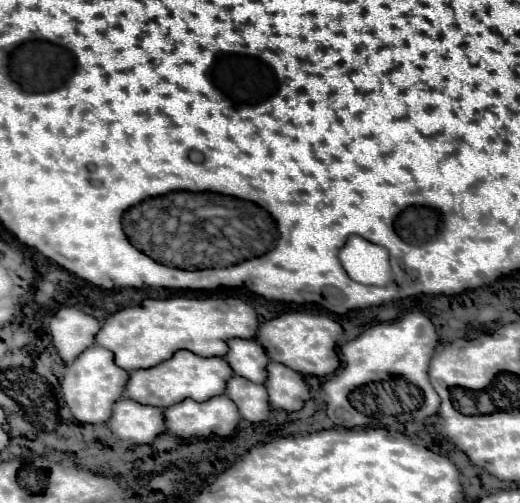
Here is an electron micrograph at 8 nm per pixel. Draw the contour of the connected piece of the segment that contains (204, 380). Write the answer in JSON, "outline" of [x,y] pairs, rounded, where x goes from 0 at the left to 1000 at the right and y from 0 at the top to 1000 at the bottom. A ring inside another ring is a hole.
{"outline":[[[362,696],[338,700],[327,716],[281,732],[281,736],[258,736],[250,740],[250,751],[238,767],[238,787],[281,803],[281,807],[300,807],[300,811],[323,811],[338,799],[350,799],[354,791],[369,791],[377,799],[396,799],[400,791],[412,791],[415,783],[431,783],[435,755],[446,748],[442,728],[431,720],[431,712],[388,712],[377,708]]]}

